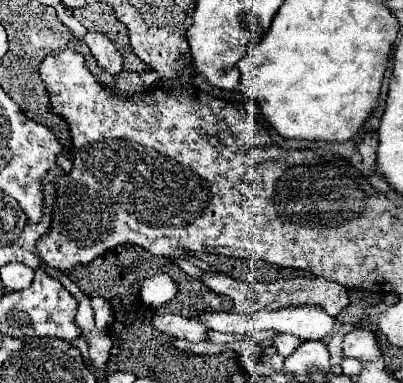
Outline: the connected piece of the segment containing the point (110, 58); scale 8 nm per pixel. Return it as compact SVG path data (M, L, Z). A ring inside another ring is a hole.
M88 31L84 41L90 47L92 55L96 57L98 65L104 67L104 71L108 71L110 75L120 75L120 71L122 71L122 57L120 57L118 49L114 47L114 43L106 35L102 35L98 31Z

